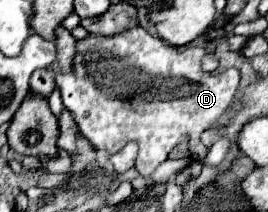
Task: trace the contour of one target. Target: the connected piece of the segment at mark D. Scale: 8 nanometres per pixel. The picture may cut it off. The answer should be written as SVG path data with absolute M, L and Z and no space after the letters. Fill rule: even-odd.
M140 26L110 38L88 36L78 40L76 48L74 72L58 74L56 86L64 106L74 114L82 136L94 150L112 156L128 142L136 142L136 170L142 176L152 174L182 140L188 140L190 156L202 160L200 134L216 126L234 104L240 84L238 68L206 72L202 68L202 58L210 54L208 50L190 46L184 52L176 52ZM92 72L100 76L92 76ZM120 72L122 76L116 76L112 82L108 80L108 74Z

